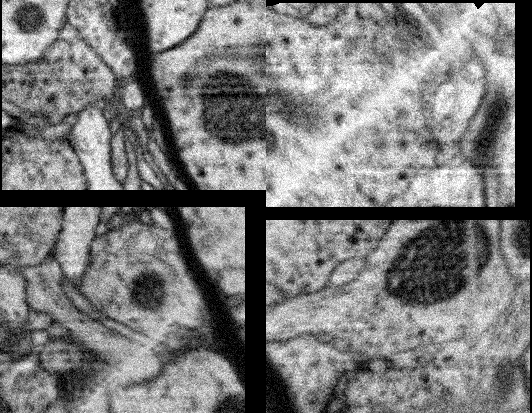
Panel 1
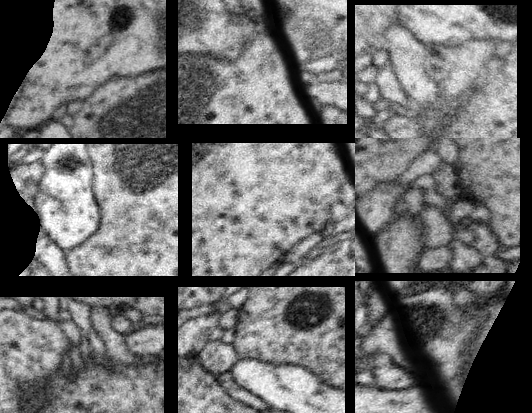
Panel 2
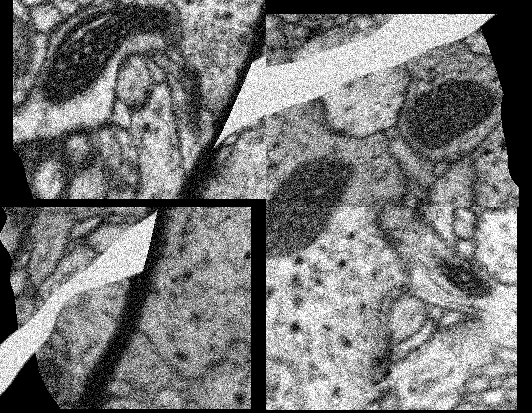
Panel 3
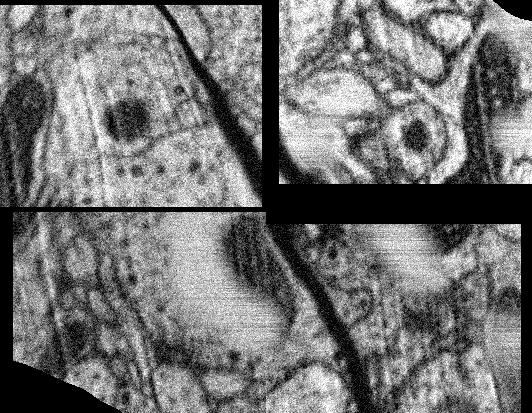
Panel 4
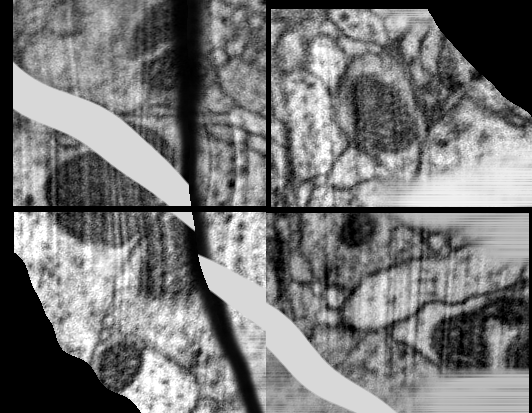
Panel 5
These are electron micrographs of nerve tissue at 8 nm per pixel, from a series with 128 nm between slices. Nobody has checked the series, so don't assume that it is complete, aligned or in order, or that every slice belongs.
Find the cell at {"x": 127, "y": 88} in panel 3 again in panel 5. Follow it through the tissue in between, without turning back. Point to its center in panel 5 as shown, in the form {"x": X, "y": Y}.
{"x": 352, "y": 234}

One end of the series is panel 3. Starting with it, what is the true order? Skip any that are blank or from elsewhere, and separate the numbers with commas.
3, 4, 1, 2, 5

